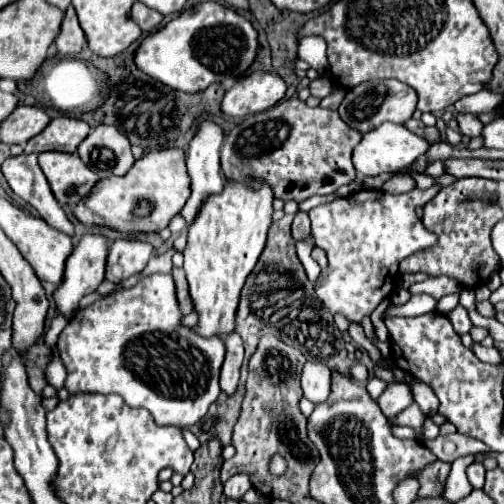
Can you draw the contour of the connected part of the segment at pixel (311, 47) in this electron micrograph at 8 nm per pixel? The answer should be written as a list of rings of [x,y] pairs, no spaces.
[[[304,37],[304,39],[300,39],[298,41],[298,57],[304,59],[322,77],[330,77],[328,57],[326,57],[326,41],[322,37]]]

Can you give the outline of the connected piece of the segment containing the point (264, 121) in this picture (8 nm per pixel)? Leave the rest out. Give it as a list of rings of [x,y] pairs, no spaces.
[[[292,97],[264,113],[244,117],[226,135],[220,163],[228,179],[256,179],[254,187],[260,185],[260,181],[268,181],[276,197],[284,201],[304,201],[310,195],[334,193],[338,187],[356,179],[350,157],[360,139],[362,133],[346,125],[338,111],[312,109],[298,97]]]

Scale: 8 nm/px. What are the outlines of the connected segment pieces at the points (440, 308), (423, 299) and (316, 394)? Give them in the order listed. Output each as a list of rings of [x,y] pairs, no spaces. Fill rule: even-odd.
[[[449,294],[441,298],[437,303],[437,311],[443,314],[449,313],[459,304],[459,294]]]
[[[412,295],[406,305],[394,305],[394,303],[390,303],[388,309],[386,309],[386,317],[396,317],[396,315],[404,315],[404,317],[424,315],[424,313],[430,313],[428,305],[432,305],[432,303],[434,303],[434,299],[430,295]]]
[[[308,361],[302,371],[302,389],[304,397],[308,397],[312,403],[320,403],[328,399],[332,385],[332,371],[322,363]]]

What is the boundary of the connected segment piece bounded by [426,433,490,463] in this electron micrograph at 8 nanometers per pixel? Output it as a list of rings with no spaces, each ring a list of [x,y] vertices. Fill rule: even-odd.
[[[452,433],[452,435],[440,435],[434,441],[426,441],[426,445],[432,449],[432,453],[446,461],[452,463],[458,457],[464,455],[472,455],[472,453],[480,453],[480,451],[490,451],[482,441],[476,441],[472,437],[464,437],[460,433]]]

